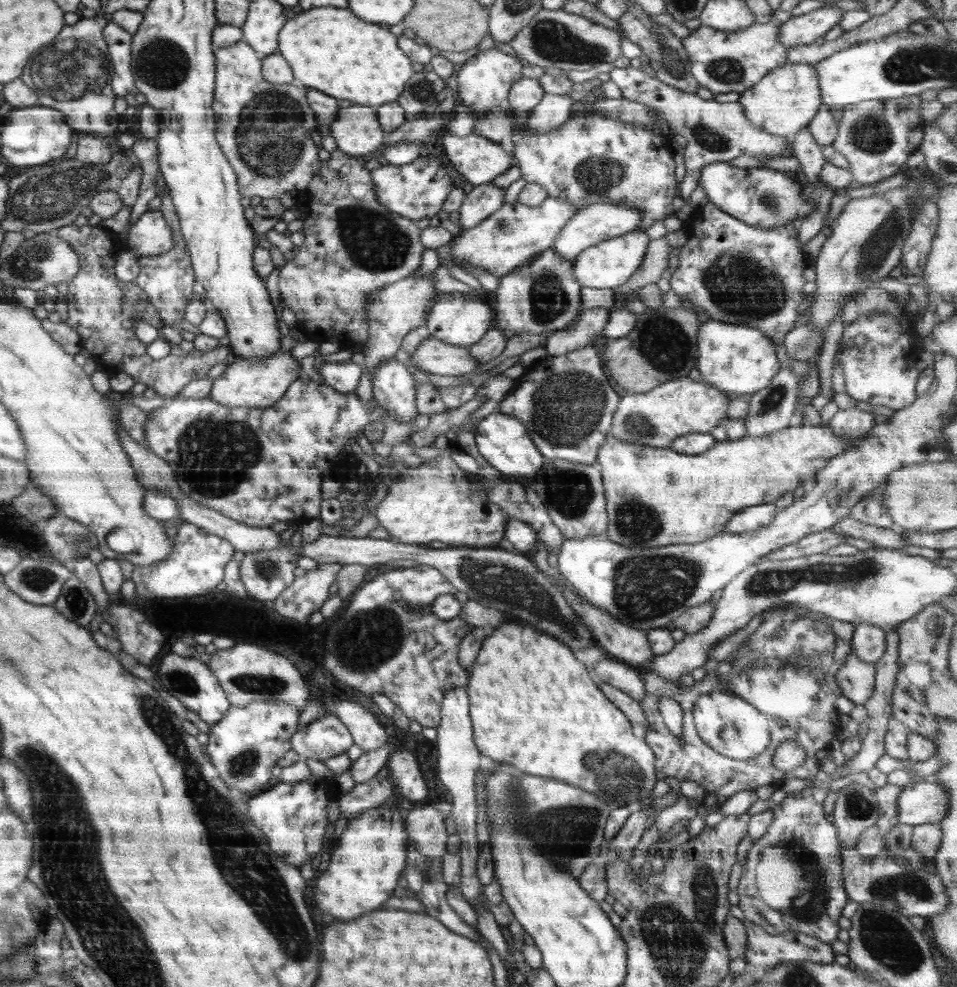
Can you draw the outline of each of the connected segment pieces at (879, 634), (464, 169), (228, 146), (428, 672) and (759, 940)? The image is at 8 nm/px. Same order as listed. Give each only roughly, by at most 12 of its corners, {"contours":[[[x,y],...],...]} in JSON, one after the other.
{"contours":[[[857,623],[851,652],[877,663],[886,650],[886,630]],[[476,132],[442,148],[474,186],[513,164],[510,146]],[[246,41],[214,51],[215,135],[243,197],[320,168],[306,86]],[[424,564],[365,582],[326,632],[326,670],[436,728],[468,684],[465,592]],[[745,921],[748,965],[834,963],[830,943],[798,931],[772,935]]]}

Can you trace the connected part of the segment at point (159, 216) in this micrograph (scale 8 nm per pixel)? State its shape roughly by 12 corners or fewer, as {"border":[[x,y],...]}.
{"border":[[149,209],[128,227],[127,247],[142,257],[172,249],[162,211]]}

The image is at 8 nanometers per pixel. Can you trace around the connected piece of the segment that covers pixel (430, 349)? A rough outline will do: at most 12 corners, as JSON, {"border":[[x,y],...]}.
{"border":[[426,338],[409,356],[419,369],[440,376],[480,367],[469,347]]}

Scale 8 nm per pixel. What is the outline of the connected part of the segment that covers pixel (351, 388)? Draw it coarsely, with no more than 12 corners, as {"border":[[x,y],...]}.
{"border":[[323,362],[318,373],[338,394],[354,394],[362,366]]}

